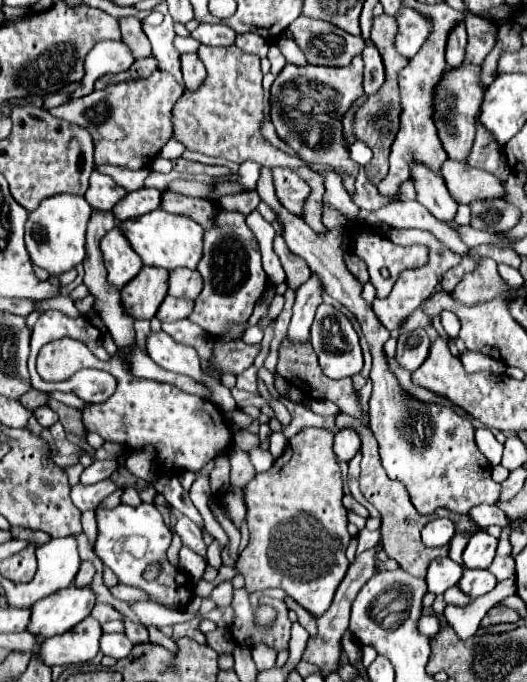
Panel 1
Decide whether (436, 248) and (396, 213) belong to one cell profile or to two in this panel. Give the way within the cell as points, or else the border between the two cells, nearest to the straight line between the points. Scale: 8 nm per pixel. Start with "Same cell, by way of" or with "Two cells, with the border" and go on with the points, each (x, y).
Two cells, with the border (391, 228), (428, 230), (453, 252), (460, 254), (462, 257)

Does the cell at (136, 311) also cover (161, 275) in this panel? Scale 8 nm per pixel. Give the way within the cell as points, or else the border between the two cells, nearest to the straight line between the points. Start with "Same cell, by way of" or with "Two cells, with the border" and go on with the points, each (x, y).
Same cell, by way of (141, 315)

